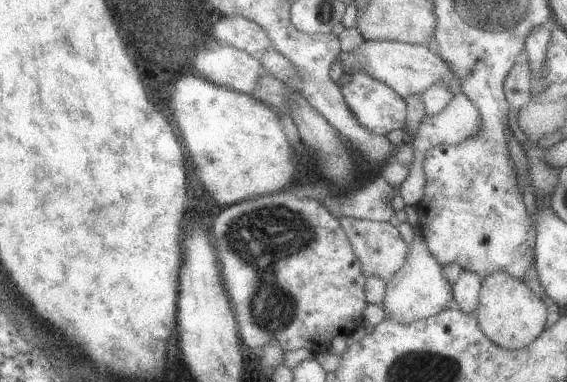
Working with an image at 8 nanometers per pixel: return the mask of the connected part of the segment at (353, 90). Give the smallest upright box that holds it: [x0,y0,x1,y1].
[341,68,407,135]

